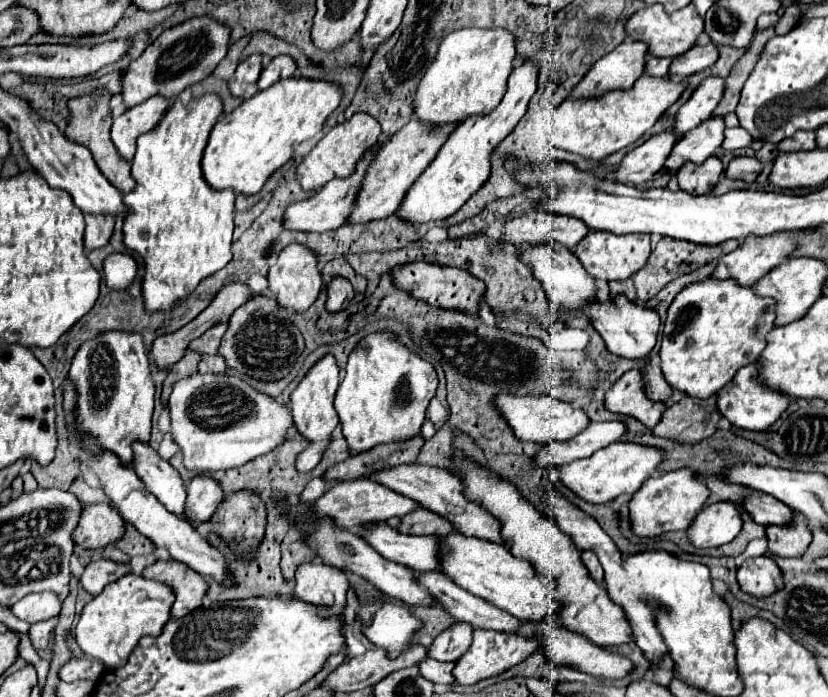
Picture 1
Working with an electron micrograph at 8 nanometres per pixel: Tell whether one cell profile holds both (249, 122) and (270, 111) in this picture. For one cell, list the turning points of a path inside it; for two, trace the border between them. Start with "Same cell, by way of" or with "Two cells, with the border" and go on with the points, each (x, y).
Same cell, by way of (253, 131)

